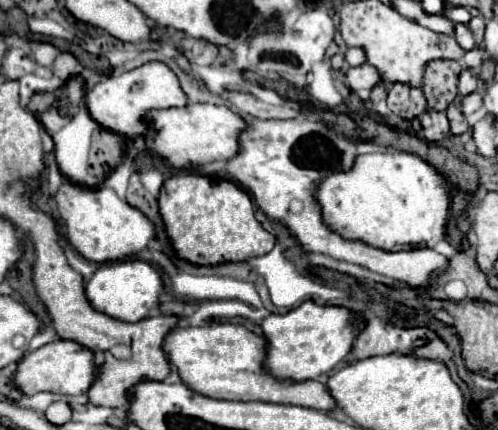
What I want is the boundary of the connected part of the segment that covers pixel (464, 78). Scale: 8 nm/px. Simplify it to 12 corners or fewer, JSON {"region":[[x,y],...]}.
{"region":[[465,68],[459,74],[459,94],[477,88],[477,70]]}

